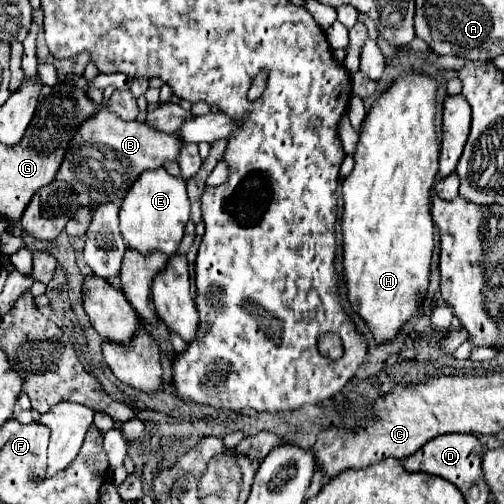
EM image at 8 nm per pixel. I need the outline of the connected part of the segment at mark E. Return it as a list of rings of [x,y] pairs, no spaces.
[[[164,167],[158,171],[142,173],[142,179],[130,187],[130,195],[122,201],[120,207],[120,231],[128,247],[148,255],[154,251],[166,253],[168,257],[176,253],[184,225],[190,219],[190,201],[186,195],[186,183],[180,177],[172,177]]]

